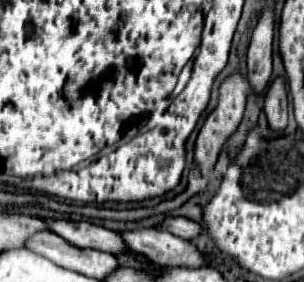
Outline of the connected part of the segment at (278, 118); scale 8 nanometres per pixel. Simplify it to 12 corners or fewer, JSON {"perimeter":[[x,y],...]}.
{"perimeter":[[275,78],[265,94],[271,130],[287,128],[285,80]]}

